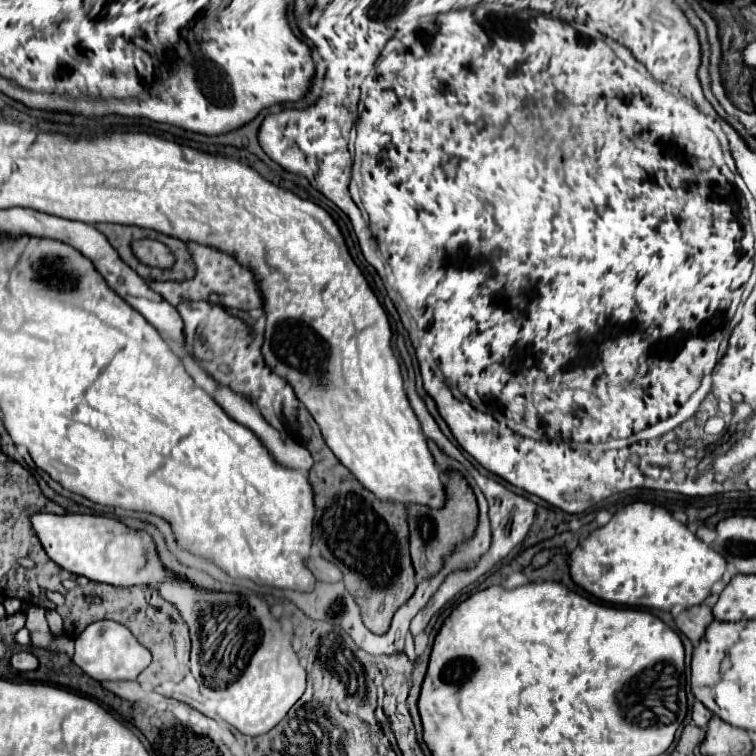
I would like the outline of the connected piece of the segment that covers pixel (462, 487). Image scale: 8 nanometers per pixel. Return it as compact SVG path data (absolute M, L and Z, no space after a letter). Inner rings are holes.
M450 473L446 493L448 493L448 499L446 499L444 509L430 509L430 507L420 507L420 505L408 507L410 553L412 553L412 563L416 569L418 583L424 577L432 577L432 573L438 573L440 565L444 565L444 557L448 557L448 553L454 553L454 549L460 543L472 539L478 527L478 505L464 477L460 477L458 473Z

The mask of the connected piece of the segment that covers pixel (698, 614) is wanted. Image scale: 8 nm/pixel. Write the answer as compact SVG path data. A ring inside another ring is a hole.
M698 605L688 611L682 611L676 617L676 627L692 641L692 645L698 645L698 641L704 637L706 627L714 621L712 609L708 605Z

